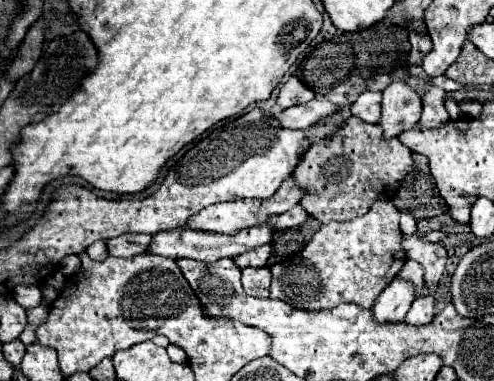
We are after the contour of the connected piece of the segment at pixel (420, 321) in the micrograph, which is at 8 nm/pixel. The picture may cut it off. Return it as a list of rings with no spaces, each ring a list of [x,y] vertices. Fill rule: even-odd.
[[[424,296],[424,298],[416,298],[412,302],[412,308],[408,310],[404,322],[410,326],[424,326],[434,318],[434,298],[432,296]]]

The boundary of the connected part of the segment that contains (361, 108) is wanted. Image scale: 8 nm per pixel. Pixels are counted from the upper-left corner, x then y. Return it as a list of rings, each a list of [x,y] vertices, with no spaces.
[[[366,90],[352,104],[352,116],[360,118],[362,122],[368,122],[368,124],[378,124],[380,122],[380,102],[382,102],[382,92]]]

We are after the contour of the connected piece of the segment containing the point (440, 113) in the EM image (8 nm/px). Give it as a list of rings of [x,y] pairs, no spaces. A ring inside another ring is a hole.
[[[430,86],[426,88],[426,92],[422,94],[422,104],[424,104],[424,112],[422,118],[418,122],[420,128],[434,128],[434,126],[442,126],[450,120],[446,108],[444,108],[444,90],[438,86]]]

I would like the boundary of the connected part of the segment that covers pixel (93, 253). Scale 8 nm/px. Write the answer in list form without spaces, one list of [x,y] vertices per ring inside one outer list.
[[[100,240],[100,242],[94,242],[88,250],[86,250],[86,254],[90,256],[90,258],[94,258],[94,260],[104,260],[106,256],[108,256],[108,248],[106,248],[106,240]]]

